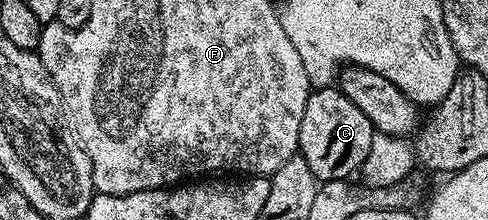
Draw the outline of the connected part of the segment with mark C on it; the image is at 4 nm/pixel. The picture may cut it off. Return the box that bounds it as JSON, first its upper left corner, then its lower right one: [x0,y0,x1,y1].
[298,86,377,183]

